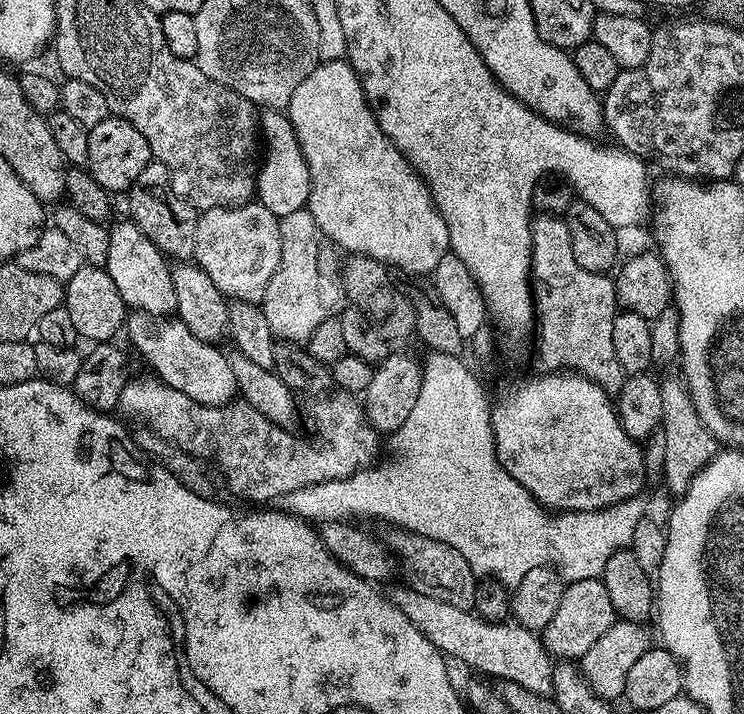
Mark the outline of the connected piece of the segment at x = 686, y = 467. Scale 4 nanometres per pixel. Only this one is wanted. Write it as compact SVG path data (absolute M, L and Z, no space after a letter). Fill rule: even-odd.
M679 375L672 376L669 380L666 378L660 380L660 389L662 390L662 418L660 419L660 428L664 432L664 480L668 483L668 488L675 494L683 494L692 484L694 477L706 467L706 465L716 457L718 451L718 441L706 430L702 418L698 418L698 410L692 401L692 395L688 393L688 386Z

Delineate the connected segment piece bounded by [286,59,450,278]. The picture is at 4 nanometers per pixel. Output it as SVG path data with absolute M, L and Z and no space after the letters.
M347 59L317 64L302 86L294 90L294 98L290 98L286 111L298 134L312 179L307 210L314 214L314 222L322 226L337 249L344 251L345 248L345 253L369 256L389 269L401 268L401 273L417 278L432 273L450 251L446 222L432 201L430 190L412 168L412 163L378 126L372 107L364 97L360 79Z

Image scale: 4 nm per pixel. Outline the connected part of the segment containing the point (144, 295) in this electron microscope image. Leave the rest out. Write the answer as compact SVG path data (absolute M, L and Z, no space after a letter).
M124 218L121 224L115 224L110 228L110 254L106 267L110 278L114 278L114 286L118 286L118 294L122 294L129 309L151 316L172 316L176 310L176 295L169 257L146 238L131 219Z

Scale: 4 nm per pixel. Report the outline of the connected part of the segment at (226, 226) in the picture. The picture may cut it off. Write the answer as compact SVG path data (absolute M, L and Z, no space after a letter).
M258 202L238 208L206 208L199 213L194 234L194 260L229 301L260 304L282 254L280 221Z

